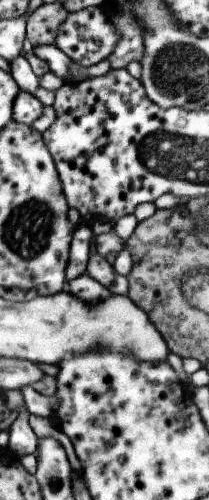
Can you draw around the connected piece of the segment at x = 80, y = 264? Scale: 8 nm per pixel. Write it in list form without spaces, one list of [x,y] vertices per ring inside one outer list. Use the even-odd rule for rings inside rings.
[[[80,222],[74,227],[71,241],[69,241],[67,264],[64,272],[66,281],[75,279],[85,272],[89,255],[93,250],[89,243],[91,238],[93,235],[90,226]]]

